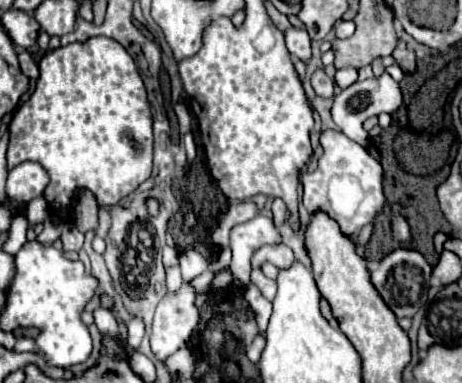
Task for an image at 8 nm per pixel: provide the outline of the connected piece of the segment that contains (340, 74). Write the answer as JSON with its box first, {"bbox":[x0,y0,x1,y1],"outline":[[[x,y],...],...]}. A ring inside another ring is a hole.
{"bbox":[336,68,358,90],"outline":[[[342,68],[342,70],[338,70],[336,72],[336,84],[344,90],[344,88],[348,88],[348,86],[352,86],[356,80],[358,80],[358,72],[354,70],[354,68]]]}

